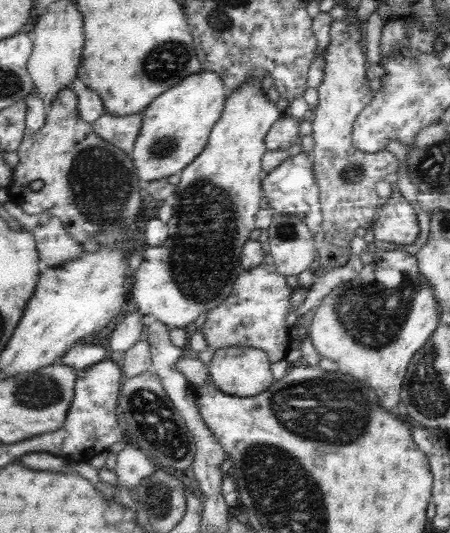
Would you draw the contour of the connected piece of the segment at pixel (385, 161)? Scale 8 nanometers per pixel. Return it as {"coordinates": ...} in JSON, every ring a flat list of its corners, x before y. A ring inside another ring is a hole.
{"coordinates":[[354,17,333,20,330,24,330,41,325,49,324,77,318,89,318,104,311,117,313,124,313,151,311,153,314,176,319,187,322,211,323,241,317,247,316,270,325,271,344,267,351,255,351,239,355,230,363,227,370,231,377,221,387,199,376,193,377,185,385,175,397,174,402,167,399,159,386,150,365,153,357,150,352,141,352,132,357,115,373,101,371,80,365,71,368,68,362,42,349,35,349,26]]}

